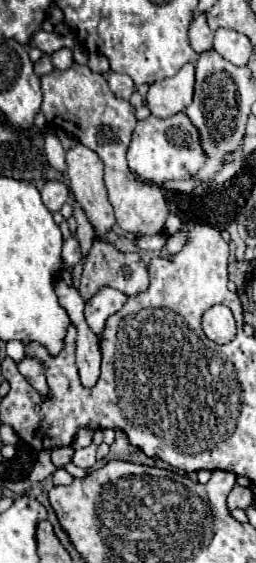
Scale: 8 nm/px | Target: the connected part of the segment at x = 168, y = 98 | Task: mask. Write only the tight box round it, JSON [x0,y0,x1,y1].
[146,63,194,117]

